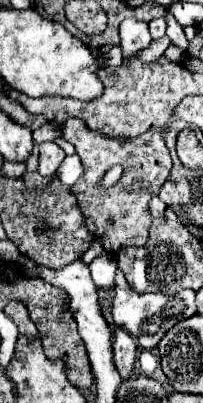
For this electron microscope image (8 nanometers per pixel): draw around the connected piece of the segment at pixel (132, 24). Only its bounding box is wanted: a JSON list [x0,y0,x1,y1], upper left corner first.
[120,18,152,66]

